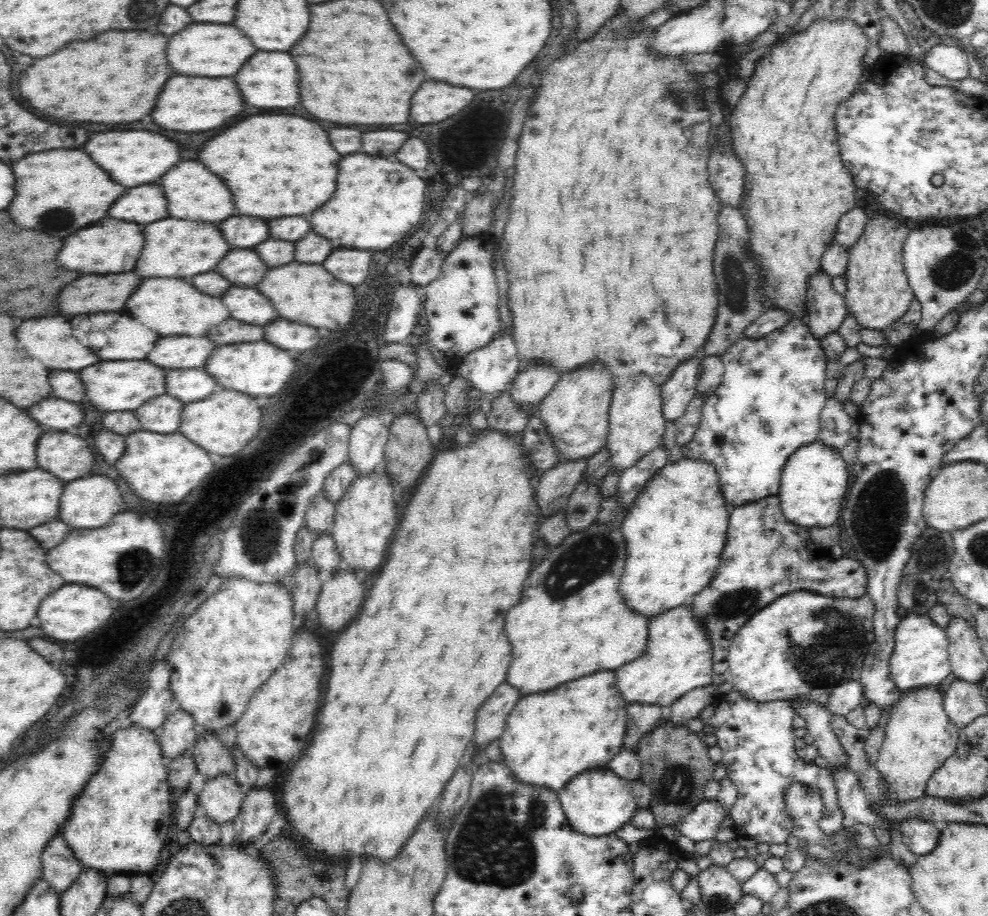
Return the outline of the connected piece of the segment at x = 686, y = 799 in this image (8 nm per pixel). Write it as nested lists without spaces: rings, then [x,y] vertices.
[[[661,719],[657,725],[654,725],[646,734],[640,737],[636,748],[641,762],[639,778],[652,792],[650,809],[657,817],[656,827],[678,826],[681,818],[703,801],[706,785],[713,779],[713,772],[716,769],[716,763],[708,757],[708,749],[703,734],[691,731],[688,724],[678,725],[664,719]]]

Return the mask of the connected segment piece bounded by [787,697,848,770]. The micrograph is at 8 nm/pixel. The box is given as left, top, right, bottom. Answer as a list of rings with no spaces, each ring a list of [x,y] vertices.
[[[794,697],[787,701],[791,704],[795,716],[804,720],[807,733],[814,738],[819,756],[824,756],[827,760],[826,768],[830,770],[838,765],[848,768],[847,756],[832,730],[832,714],[825,705],[804,697]]]

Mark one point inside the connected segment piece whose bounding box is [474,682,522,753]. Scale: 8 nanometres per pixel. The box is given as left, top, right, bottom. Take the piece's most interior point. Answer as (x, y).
(491, 718)

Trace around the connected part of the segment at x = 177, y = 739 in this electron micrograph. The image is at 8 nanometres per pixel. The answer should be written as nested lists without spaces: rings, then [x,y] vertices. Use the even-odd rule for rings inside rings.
[[[179,705],[176,706],[175,711],[170,713],[162,723],[162,735],[158,737],[160,747],[162,747],[162,755],[166,760],[176,758],[187,748],[194,746],[197,735],[196,719],[186,709],[182,709]]]

